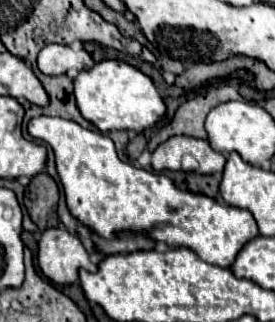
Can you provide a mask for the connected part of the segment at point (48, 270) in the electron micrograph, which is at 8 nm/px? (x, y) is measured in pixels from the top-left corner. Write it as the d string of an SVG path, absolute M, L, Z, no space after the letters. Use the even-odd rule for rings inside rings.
M63 227L43 231L39 241L39 267L47 279L57 285L71 285L79 281L79 269L97 271L79 237Z

